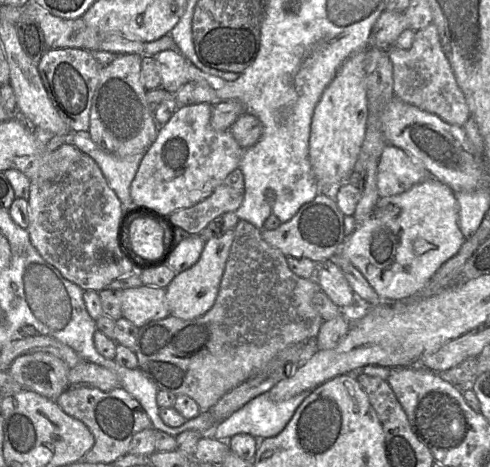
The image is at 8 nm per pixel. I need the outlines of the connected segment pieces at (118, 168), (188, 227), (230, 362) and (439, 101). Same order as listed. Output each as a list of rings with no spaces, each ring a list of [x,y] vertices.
[[[72,131],[70,142],[82,153],[90,156],[100,168],[108,182],[123,205],[123,211],[128,211],[135,205],[130,188],[145,152],[119,157],[101,150],[91,139],[89,132]]]
[[[235,169],[215,188],[210,196],[196,205],[170,214],[176,227],[190,235],[200,235],[214,218],[226,212],[236,212],[244,199],[244,176]]]
[[[239,220],[237,222],[236,227],[234,228],[234,240],[225,265],[216,301],[212,308],[204,315],[191,320],[183,320],[177,317],[168,316],[160,320],[151,321],[139,328],[133,350],[137,356],[138,369],[147,379],[157,386],[158,390],[165,390],[174,395],[187,395],[191,397],[198,404],[201,412],[208,412],[223,395],[258,374],[270,361],[288,347],[302,344],[307,340],[316,338],[320,327],[324,322],[312,303],[314,294],[321,291],[315,278],[305,279],[294,274],[288,266],[286,260],[287,257],[280,250],[265,242],[261,233],[262,230],[245,220]]]
[[[433,23],[423,30],[415,31],[414,41],[410,48],[402,49],[393,45],[388,49],[388,55],[393,66],[393,93],[395,97],[423,111],[437,115],[450,125],[463,127],[466,124],[471,117],[471,113],[442,49],[437,27]]]

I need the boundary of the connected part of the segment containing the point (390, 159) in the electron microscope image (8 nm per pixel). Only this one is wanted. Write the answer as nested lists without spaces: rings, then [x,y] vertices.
[[[387,144],[378,162],[377,189],[380,197],[404,193],[430,175],[403,149]]]

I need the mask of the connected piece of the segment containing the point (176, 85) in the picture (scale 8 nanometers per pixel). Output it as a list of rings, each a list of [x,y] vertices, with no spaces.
[[[166,50],[154,57],[160,69],[163,89],[174,93],[190,81],[190,62],[182,53],[175,50]]]

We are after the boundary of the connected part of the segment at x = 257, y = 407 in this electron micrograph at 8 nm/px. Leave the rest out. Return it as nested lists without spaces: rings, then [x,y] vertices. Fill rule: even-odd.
[[[307,390],[280,402],[273,401],[269,391],[263,393],[218,422],[210,434],[222,441],[243,433],[258,440],[274,437],[283,431],[310,392]]]

